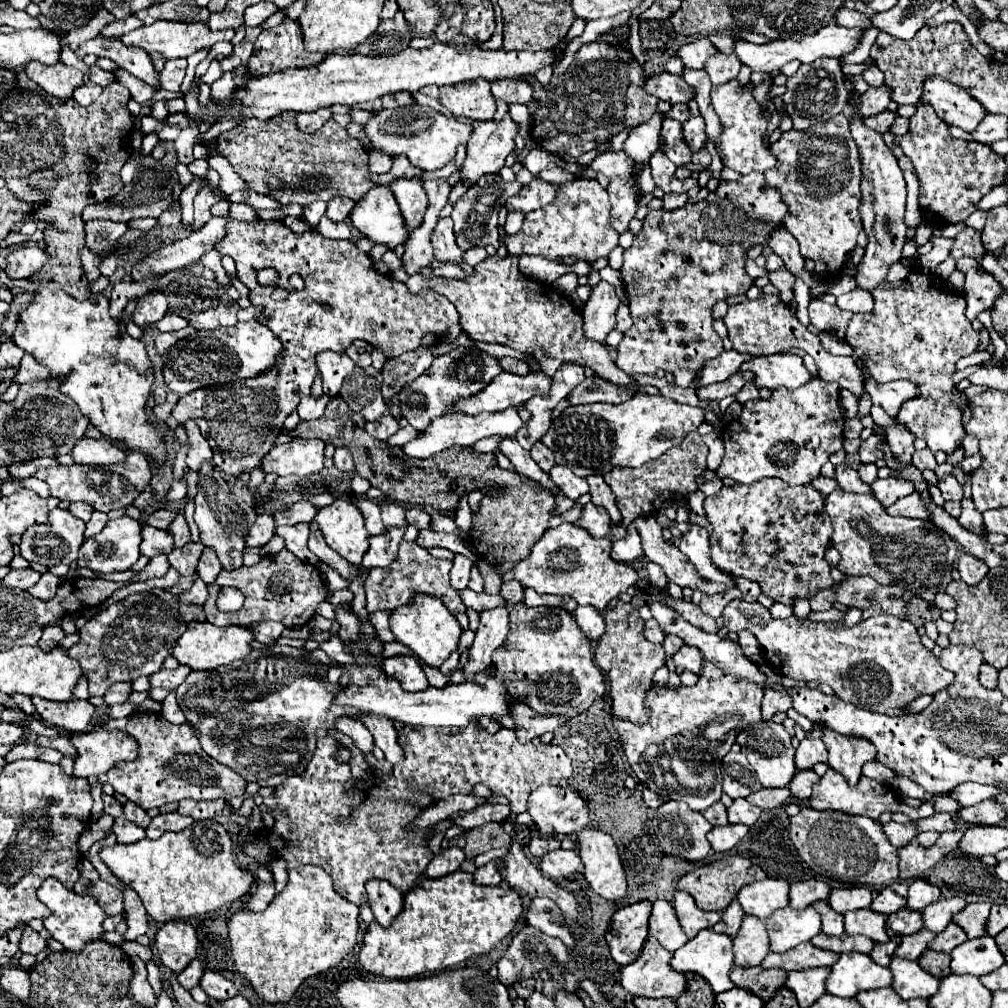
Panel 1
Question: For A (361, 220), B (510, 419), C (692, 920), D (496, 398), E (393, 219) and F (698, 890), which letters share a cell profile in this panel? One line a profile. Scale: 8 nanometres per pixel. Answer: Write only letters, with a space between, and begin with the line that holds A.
A E
B
C
D
F

